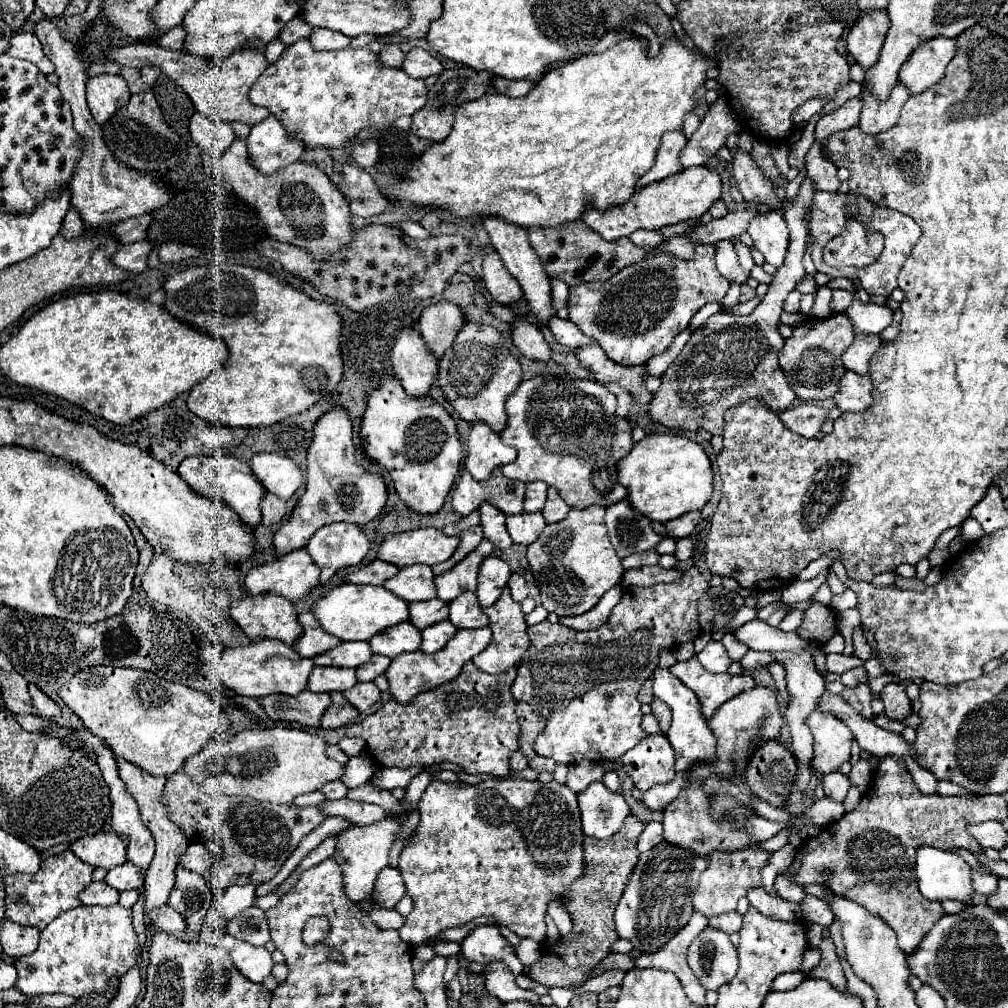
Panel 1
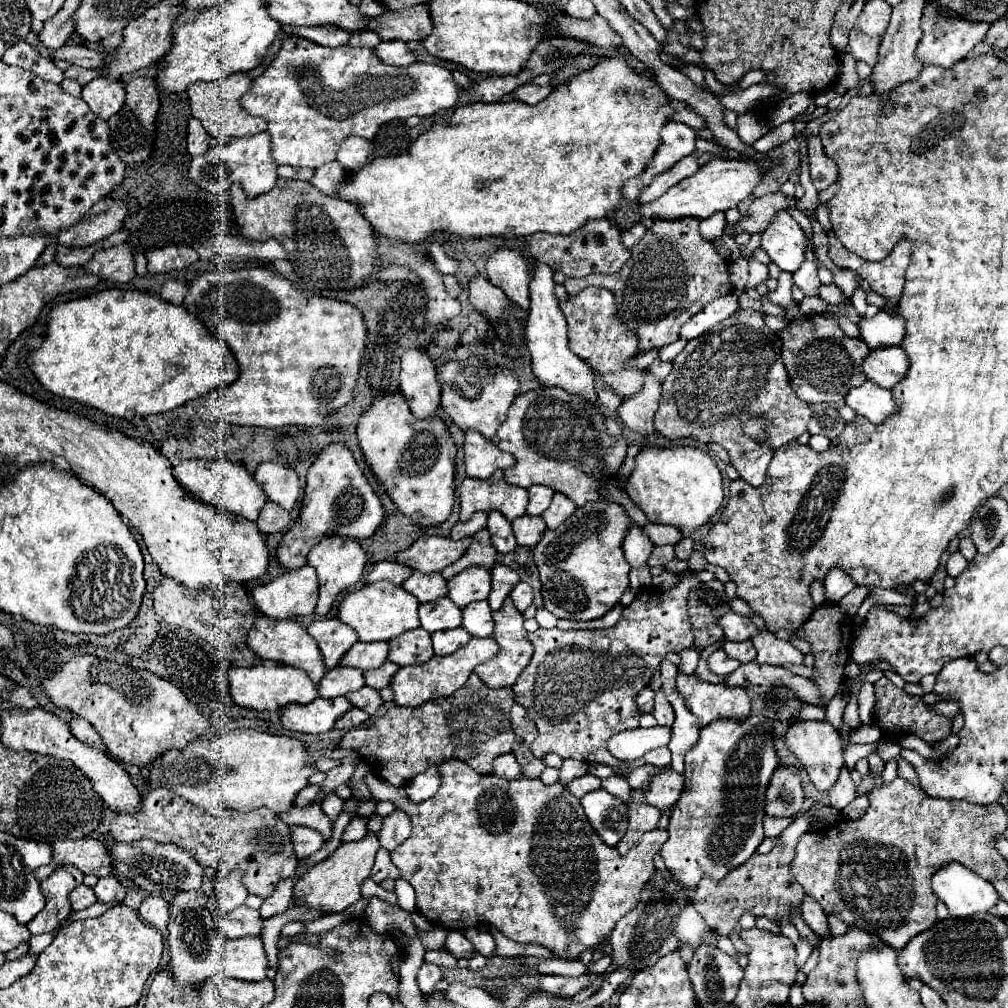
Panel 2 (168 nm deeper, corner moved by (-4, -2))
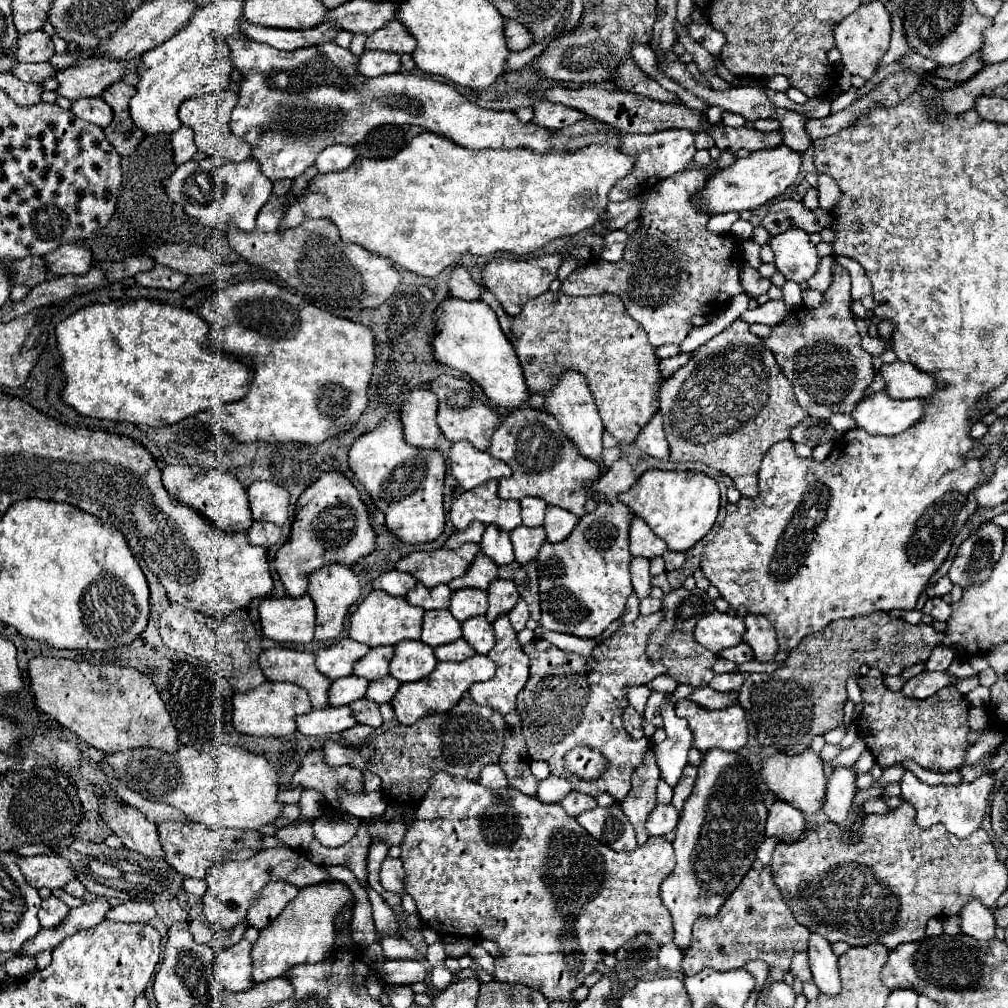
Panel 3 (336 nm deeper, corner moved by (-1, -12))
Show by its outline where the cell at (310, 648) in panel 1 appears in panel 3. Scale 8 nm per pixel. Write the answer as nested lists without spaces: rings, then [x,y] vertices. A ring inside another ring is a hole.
[[[342,639],[332,647],[320,649],[316,653],[316,667],[320,673],[330,677],[332,681],[340,677],[352,675],[354,663],[362,659],[368,653],[368,647],[362,643],[356,643],[352,639]]]

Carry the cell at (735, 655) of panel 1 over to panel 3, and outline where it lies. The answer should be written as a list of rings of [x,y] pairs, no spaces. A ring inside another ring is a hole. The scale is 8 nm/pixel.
[[[742,641],[742,643],[738,643],[736,647],[730,647],[730,649],[724,649],[724,651],[720,653],[720,657],[728,659],[728,661],[732,661],[732,663],[736,663],[736,665],[740,665],[740,663],[746,663],[746,661],[752,661],[752,659],[754,659],[754,653],[752,653],[750,645],[746,645],[746,643]]]

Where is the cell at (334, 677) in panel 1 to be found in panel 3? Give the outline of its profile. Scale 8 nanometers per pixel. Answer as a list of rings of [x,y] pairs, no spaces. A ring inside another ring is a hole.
[[[356,675],[336,679],[328,691],[328,701],[334,707],[350,705],[352,701],[358,701],[366,695],[366,687],[368,687],[368,681]]]

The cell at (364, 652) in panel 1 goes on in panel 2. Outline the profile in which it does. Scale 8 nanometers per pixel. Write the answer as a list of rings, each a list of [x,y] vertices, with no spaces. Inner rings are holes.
[[[357,641],[341,659],[341,665],[357,667],[363,671],[379,667],[387,659],[389,645],[385,641],[373,641],[373,643],[361,643]]]

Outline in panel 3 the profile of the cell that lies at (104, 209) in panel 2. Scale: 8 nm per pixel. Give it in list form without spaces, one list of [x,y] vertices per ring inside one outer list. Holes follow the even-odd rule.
[[[80,243],[60,245],[56,251],[44,255],[46,269],[52,275],[86,275],[90,271],[92,253]]]

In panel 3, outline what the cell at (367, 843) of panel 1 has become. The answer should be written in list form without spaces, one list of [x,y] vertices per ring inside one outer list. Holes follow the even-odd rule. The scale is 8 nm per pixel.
[[[322,883],[300,889],[298,897],[286,905],[286,909],[260,931],[258,941],[252,947],[252,983],[258,985],[268,979],[282,977],[290,967],[300,963],[318,963],[334,951],[334,915],[352,903],[350,889],[340,883]]]

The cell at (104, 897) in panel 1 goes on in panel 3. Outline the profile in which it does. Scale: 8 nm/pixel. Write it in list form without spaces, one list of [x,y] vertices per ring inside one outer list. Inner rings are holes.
[[[54,895],[42,899],[42,907],[38,911],[38,919],[40,919],[40,925],[44,929],[52,929],[56,925],[60,925],[64,919],[66,919],[66,913],[70,911],[70,907],[66,903],[62,903],[60,899],[56,899]]]

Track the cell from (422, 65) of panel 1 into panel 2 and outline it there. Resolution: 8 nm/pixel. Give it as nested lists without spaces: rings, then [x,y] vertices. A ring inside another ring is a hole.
[[[383,41],[383,43],[379,43],[375,53],[381,61],[385,61],[389,65],[399,65],[399,67],[409,67],[419,61],[417,55],[403,41]]]

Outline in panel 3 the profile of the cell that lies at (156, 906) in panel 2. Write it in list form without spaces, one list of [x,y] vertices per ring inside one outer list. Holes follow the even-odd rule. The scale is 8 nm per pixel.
[[[126,901],[110,907],[110,913],[106,913],[106,919],[118,921],[118,923],[148,923],[154,917],[156,917],[156,911],[146,901]]]

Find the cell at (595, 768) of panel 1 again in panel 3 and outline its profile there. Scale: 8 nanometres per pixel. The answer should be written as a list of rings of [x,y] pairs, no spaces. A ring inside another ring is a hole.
[[[570,791],[570,793],[562,799],[560,805],[566,809],[566,813],[568,813],[570,817],[578,817],[578,813],[584,813],[584,811],[594,809],[594,807],[596,807],[596,799],[590,797],[590,795],[584,795],[584,793],[574,793],[574,791]]]

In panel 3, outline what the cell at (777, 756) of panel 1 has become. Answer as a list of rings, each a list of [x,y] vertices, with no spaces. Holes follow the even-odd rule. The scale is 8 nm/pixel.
[[[774,801],[768,821],[766,821],[766,837],[778,837],[782,843],[794,843],[806,837],[806,819],[798,813],[796,807],[784,801]]]

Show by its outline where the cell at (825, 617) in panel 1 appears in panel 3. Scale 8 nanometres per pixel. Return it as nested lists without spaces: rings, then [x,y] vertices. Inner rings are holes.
[[[870,613],[854,619],[840,619],[830,623],[826,629],[818,633],[806,635],[798,647],[794,647],[788,657],[784,659],[784,667],[776,669],[772,673],[752,673],[746,677],[740,693],[738,693],[738,705],[748,713],[748,717],[754,721],[758,729],[758,741],[764,747],[774,747],[780,753],[786,755],[798,755],[804,753],[812,737],[824,735],[830,729],[836,729],[842,723],[844,717],[844,703],[846,703],[846,681],[852,675],[858,675],[858,669],[866,663],[868,667],[880,669],[886,675],[900,675],[906,667],[912,667],[916,663],[926,663],[932,649],[938,647],[944,641],[944,633],[938,633],[932,625],[918,623],[910,625],[904,619],[898,619],[888,613]]]

